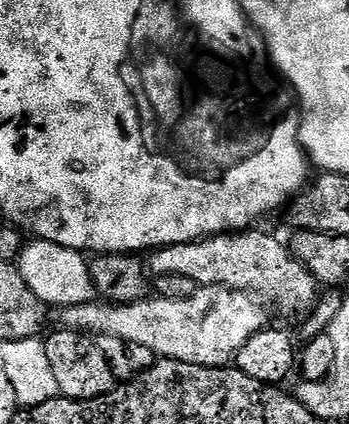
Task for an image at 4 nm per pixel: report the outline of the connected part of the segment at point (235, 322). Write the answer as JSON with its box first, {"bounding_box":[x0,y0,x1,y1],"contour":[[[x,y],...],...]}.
{"bounding_box":[60,287,268,367],"contour":[[[198,287],[195,292],[187,299],[147,297],[138,303],[115,305],[95,301],[64,307],[60,311],[61,326],[94,337],[124,337],[126,341],[136,341],[136,345],[152,349],[155,357],[188,361],[205,367],[225,367],[237,356],[244,341],[263,330],[268,320],[258,308],[259,300],[247,292],[234,291],[230,287]]]}

